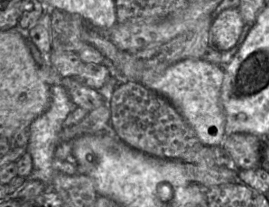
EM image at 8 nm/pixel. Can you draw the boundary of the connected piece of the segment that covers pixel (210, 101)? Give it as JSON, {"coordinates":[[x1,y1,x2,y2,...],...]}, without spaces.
{"coordinates":[[188,58,164,70,143,71,139,84,167,99,193,128,201,144,219,146,226,137,226,116,220,98,223,77,223,66,202,58]]}

